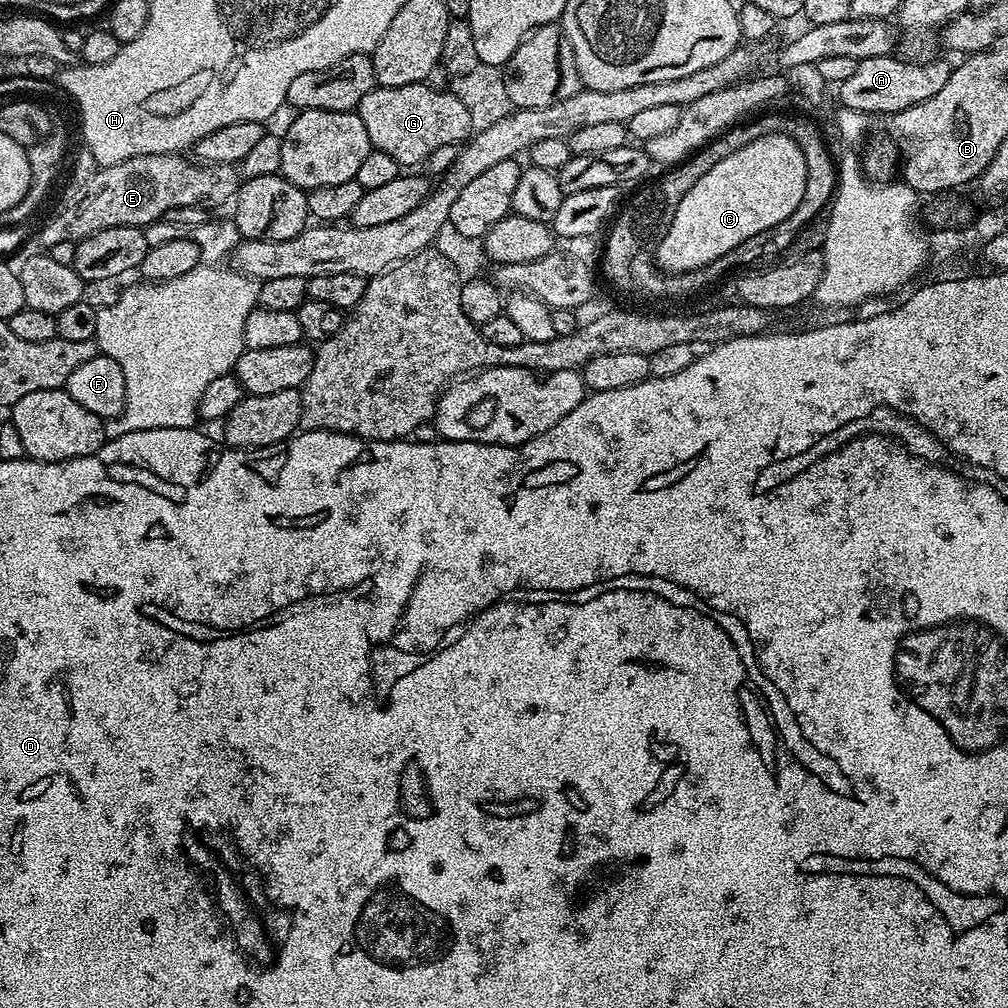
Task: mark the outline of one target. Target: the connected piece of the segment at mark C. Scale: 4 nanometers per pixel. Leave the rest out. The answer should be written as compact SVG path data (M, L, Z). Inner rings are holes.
M771 132L762 138L726 154L678 202L674 222L666 230L655 250L655 263L665 273L687 273L714 262L734 250L754 234L778 226L800 208L806 190L806 158L794 138Z

